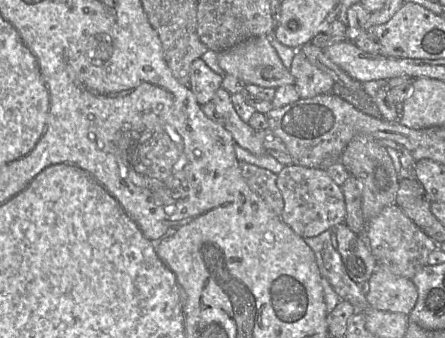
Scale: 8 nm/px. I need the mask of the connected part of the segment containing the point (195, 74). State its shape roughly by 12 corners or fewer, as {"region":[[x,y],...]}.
{"region":[[202,58],[191,64],[189,88],[199,105],[213,99],[222,75]]}

